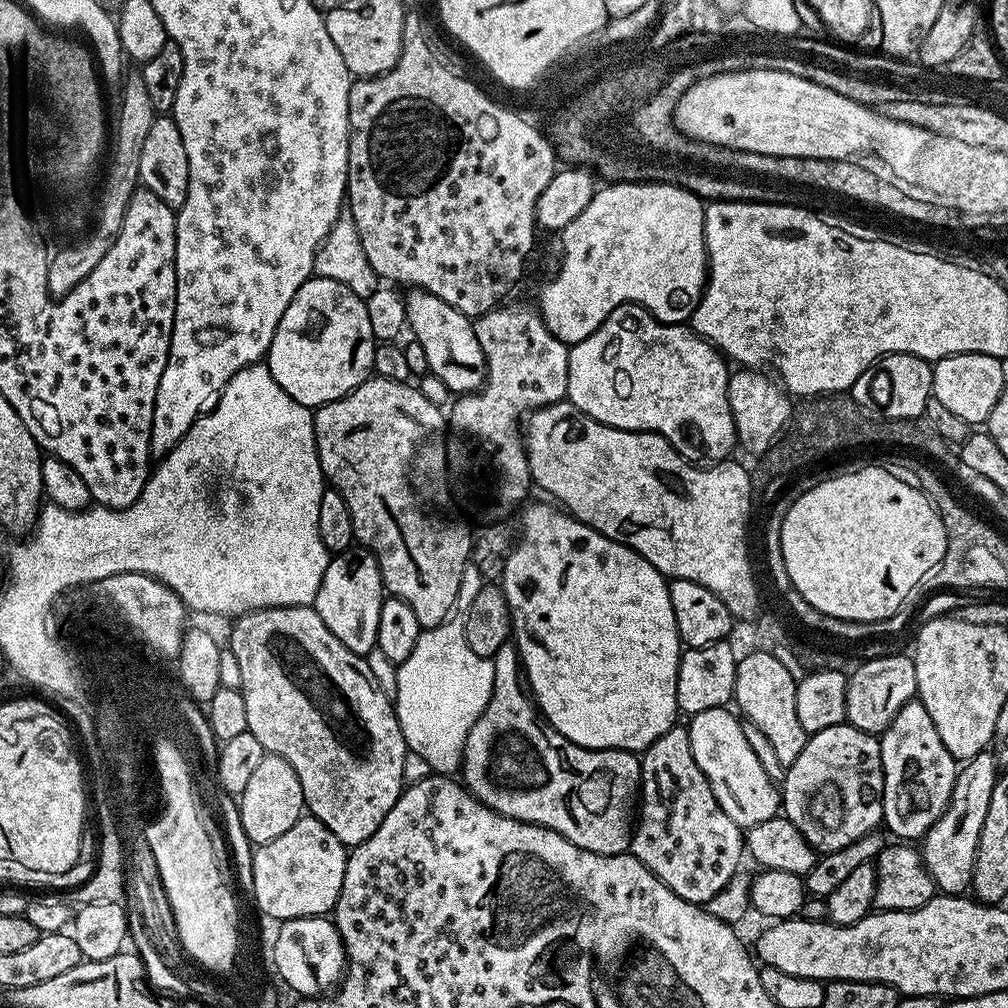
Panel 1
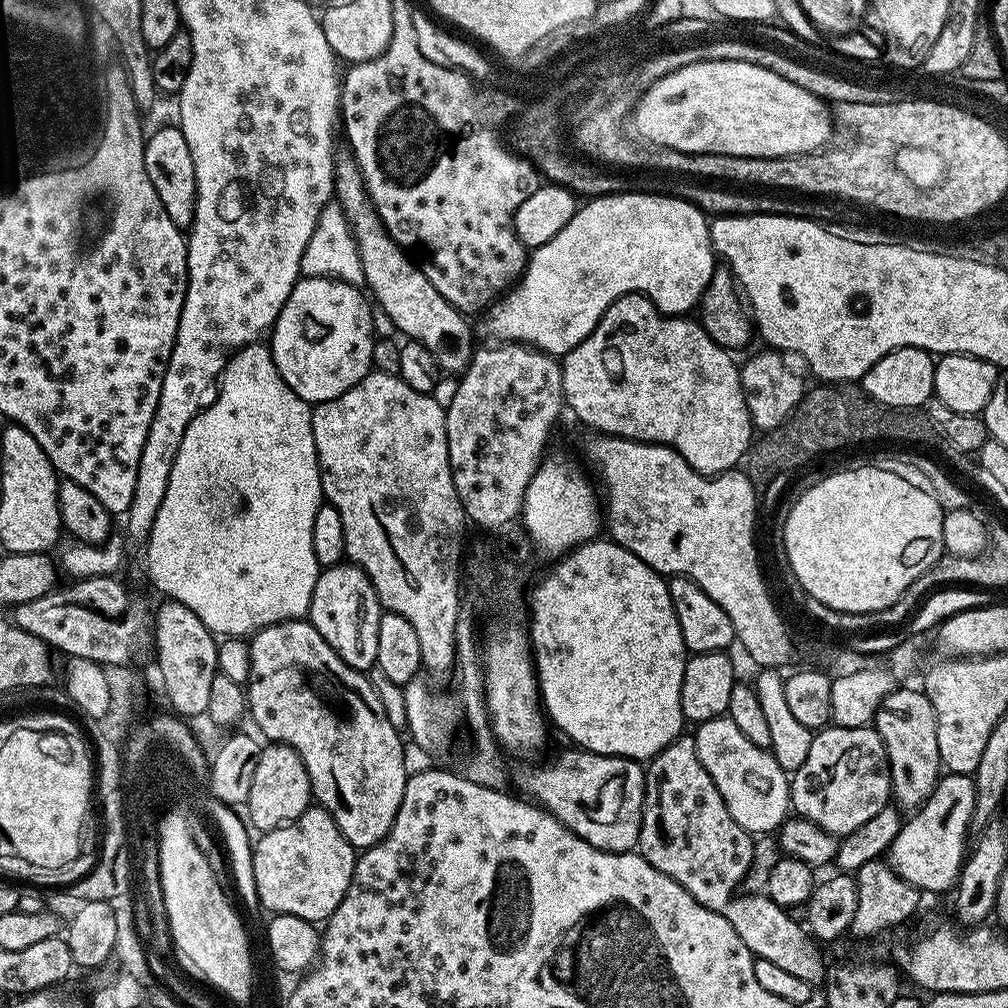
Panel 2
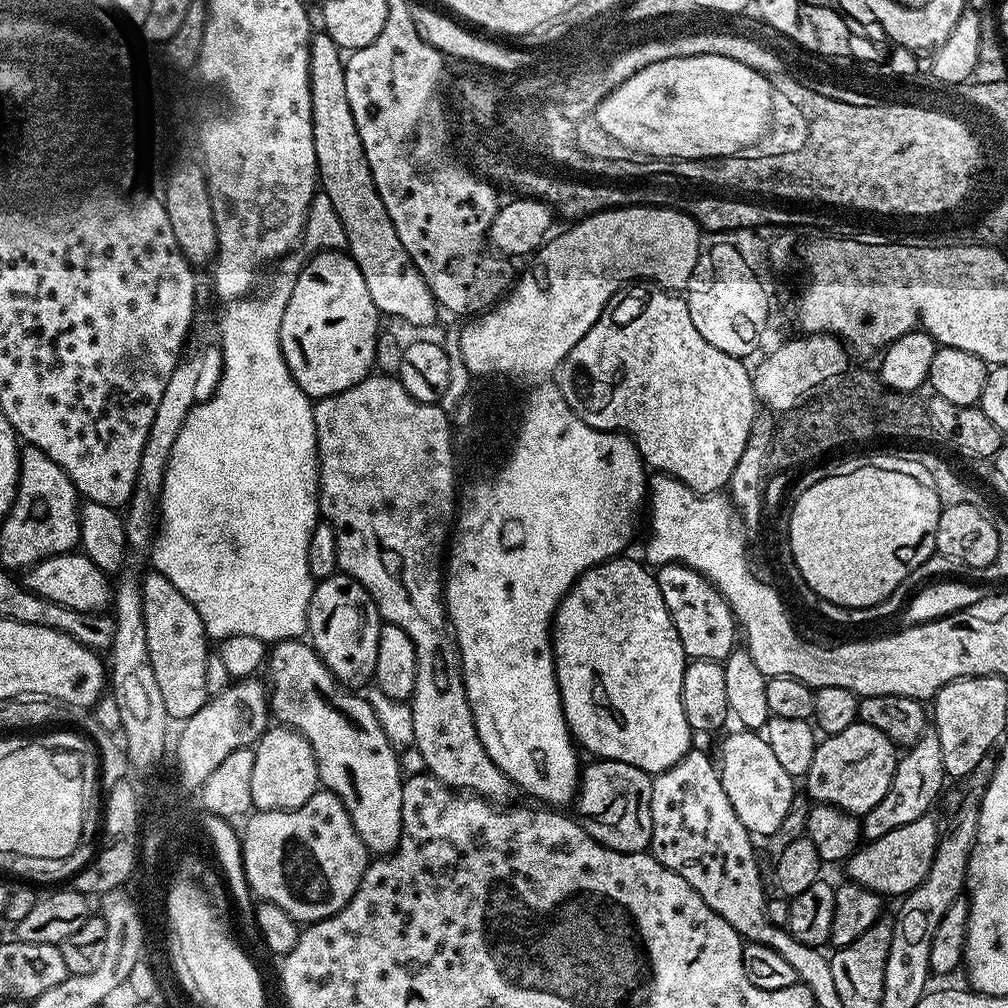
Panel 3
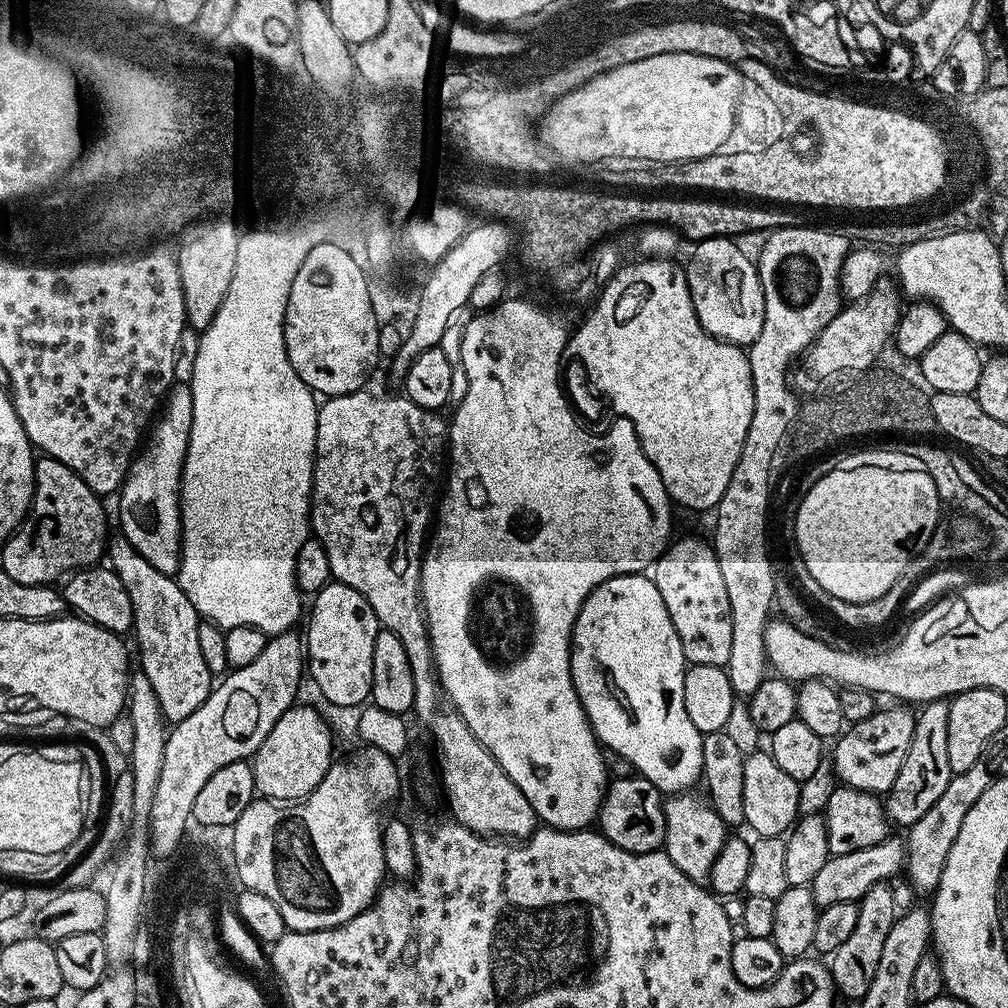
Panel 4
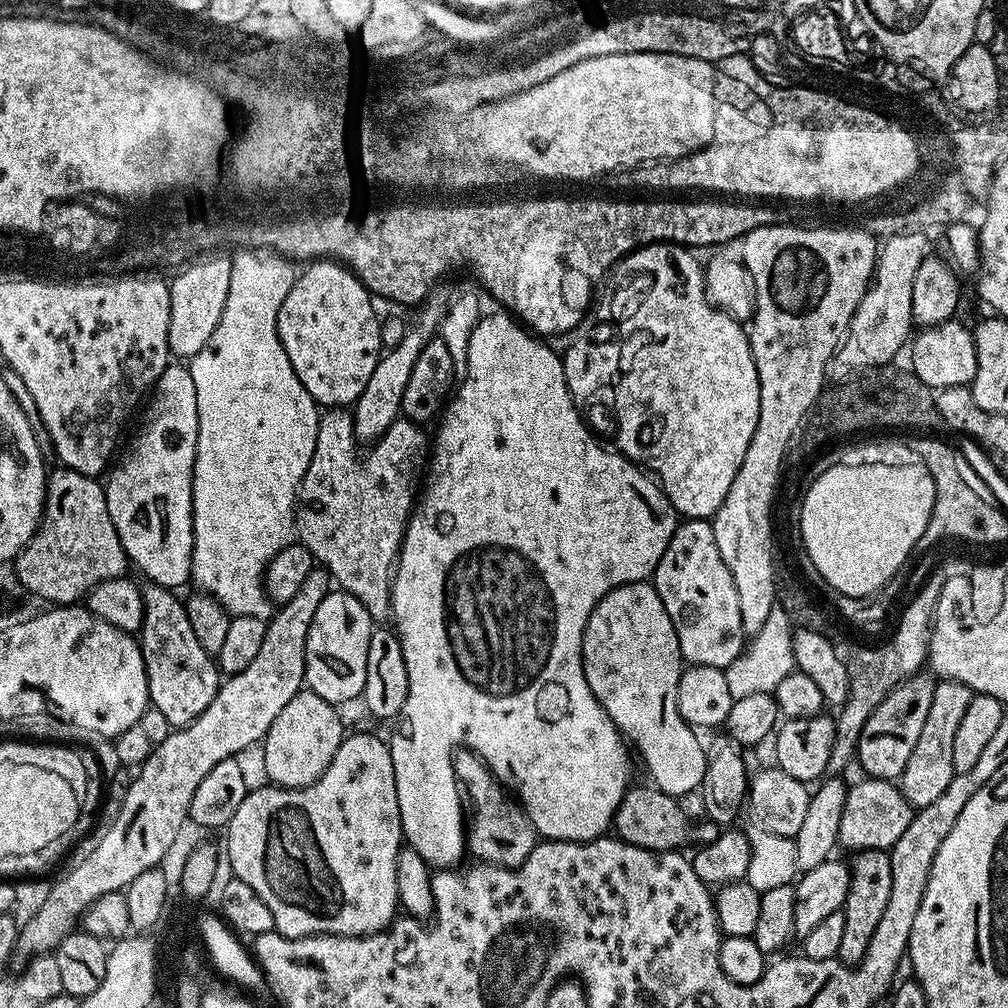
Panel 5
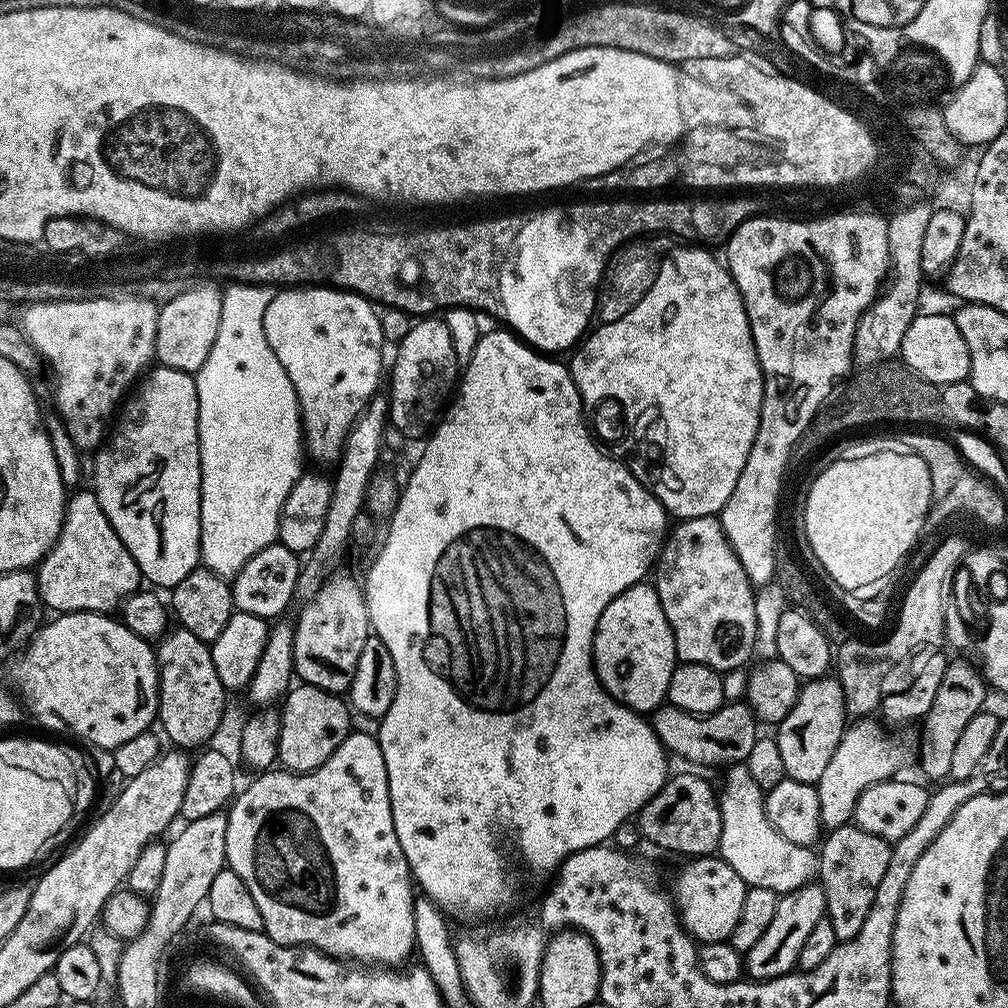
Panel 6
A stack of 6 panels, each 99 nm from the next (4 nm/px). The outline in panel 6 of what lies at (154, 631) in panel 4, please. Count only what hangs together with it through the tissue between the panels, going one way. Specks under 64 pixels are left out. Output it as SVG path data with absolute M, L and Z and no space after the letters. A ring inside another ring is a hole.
M176 626L155 645L154 651L156 666L160 669L158 724L164 727L163 735L168 735L176 743L173 745L184 750L207 745L224 720L226 696L218 670L214 670L211 647L194 638L190 630Z

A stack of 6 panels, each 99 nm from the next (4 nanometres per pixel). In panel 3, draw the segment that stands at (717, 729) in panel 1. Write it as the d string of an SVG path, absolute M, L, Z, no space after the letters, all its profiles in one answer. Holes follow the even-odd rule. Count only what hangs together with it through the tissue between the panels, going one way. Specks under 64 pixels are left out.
M735 731L720 744L718 767L722 790L726 790L730 806L734 806L734 814L742 818L742 826L746 826L753 837L765 838L778 830L790 810L794 778L786 774L786 770L782 770L774 750L770 750L768 741L759 731Z

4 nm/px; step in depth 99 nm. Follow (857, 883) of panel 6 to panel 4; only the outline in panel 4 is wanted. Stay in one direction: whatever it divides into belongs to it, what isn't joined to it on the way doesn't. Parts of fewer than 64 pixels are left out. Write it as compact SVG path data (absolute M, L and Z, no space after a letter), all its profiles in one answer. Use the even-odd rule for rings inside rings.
M885 882L870 886L866 894L858 902L858 926L850 933L850 938L838 946L838 950L831 953L830 971L835 991L844 996L849 996L852 1002L859 1002L870 990L870 982L874 982L874 973L878 970L878 962L882 958L882 945L886 942L890 930L894 926L898 909L896 909L896 896L892 893L891 883Z

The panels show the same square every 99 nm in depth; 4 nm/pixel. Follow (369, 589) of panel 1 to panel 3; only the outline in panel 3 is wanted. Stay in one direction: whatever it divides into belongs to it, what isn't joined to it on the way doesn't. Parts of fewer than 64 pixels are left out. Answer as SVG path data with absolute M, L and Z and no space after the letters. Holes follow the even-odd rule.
M337 574L319 581L312 589L312 601L308 607L307 639L314 651L320 655L324 665L332 672L333 678L349 690L360 690L376 675L378 658L378 634L382 621L376 604L357 580Z

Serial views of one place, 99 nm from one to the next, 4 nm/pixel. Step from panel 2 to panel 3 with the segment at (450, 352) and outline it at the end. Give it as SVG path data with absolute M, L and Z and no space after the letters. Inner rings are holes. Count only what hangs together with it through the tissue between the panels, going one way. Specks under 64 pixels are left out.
M326 44L322 52L314 50L310 54L310 98L318 184L342 222L348 239L347 251L358 270L362 270L362 278L366 278L366 290L374 298L374 306L385 317L397 316L416 328L434 323L438 313L436 297L410 254L406 254L406 246L402 246L394 222L390 222L390 214L382 206L366 162L366 150L362 150L362 138L358 138L358 126L354 126L354 114L350 114L344 60L335 45Z

